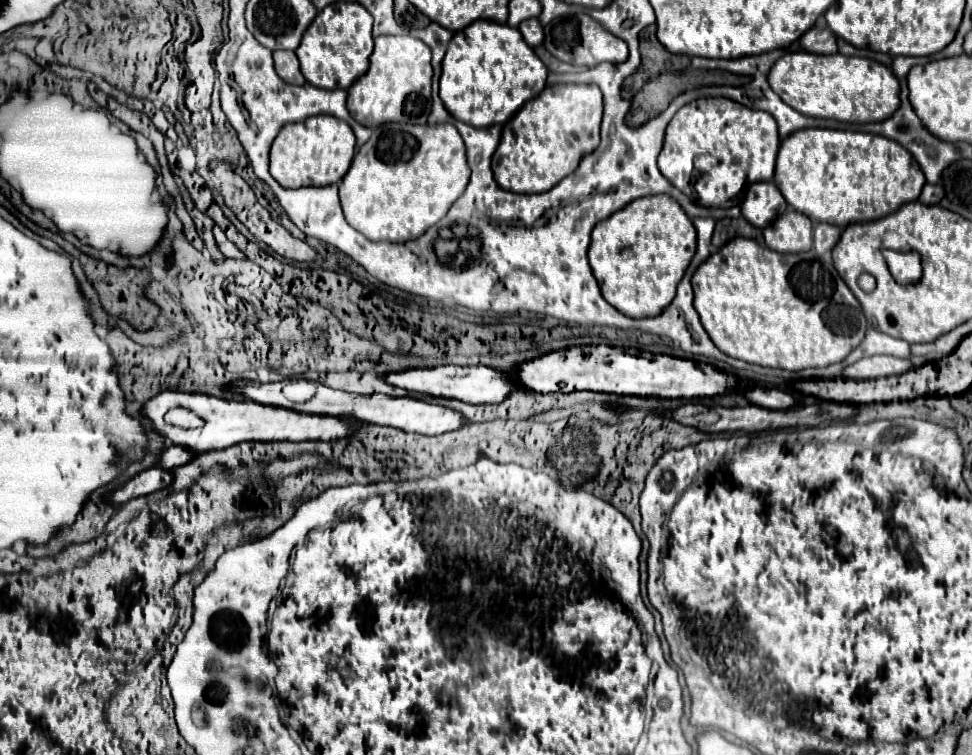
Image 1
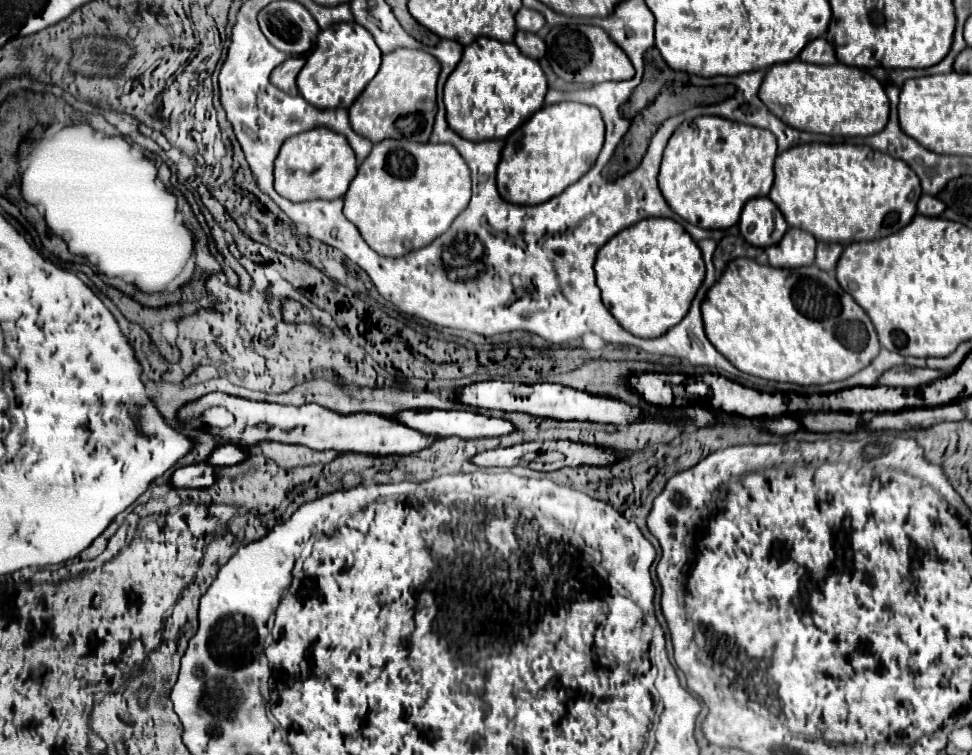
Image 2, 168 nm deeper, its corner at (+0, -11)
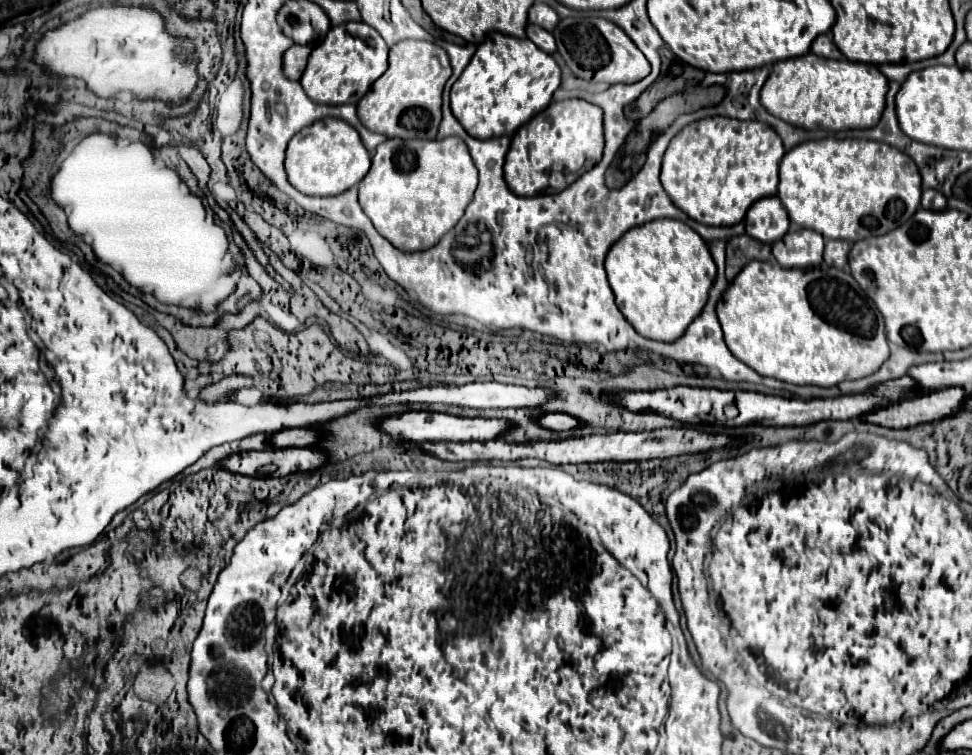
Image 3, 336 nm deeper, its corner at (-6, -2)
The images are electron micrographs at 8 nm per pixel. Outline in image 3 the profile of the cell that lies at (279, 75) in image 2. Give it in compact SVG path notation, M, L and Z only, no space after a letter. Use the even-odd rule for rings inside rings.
M292 45L284 53L284 75L290 81L298 81L302 77L310 53L312 53L312 47L306 47L306 45Z

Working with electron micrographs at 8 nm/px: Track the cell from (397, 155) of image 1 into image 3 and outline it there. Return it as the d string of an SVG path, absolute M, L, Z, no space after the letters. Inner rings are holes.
M458 137L420 141L388 139L376 147L370 171L358 183L358 203L376 231L396 249L430 249L448 233L472 201L478 185L478 169L468 147Z

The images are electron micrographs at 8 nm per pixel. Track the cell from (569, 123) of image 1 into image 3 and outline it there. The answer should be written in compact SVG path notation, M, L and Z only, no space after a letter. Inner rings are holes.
M584 99L556 101L550 103L550 107L542 111L542 115L536 115L534 119L530 119L530 123L526 123L526 127L520 127L512 135L512 143L504 163L504 179L518 195L526 197L552 195L572 185L582 173L586 173L592 165L596 165L602 157L602 149L604 149L604 111L598 105Z

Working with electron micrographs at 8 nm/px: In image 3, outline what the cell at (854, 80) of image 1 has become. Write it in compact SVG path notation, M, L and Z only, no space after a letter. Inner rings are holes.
M814 53L784 59L772 65L760 101L778 119L806 129L866 129L878 123L886 107L888 79L876 65L848 59L822 59Z

